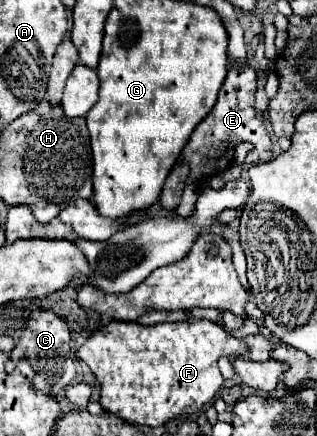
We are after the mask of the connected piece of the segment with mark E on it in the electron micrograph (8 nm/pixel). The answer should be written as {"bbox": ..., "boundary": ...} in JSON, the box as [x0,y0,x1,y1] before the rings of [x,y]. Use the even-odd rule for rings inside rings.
{"bbox":[181,61,273,185],"boundary":[[[231,61],[229,73],[227,73],[225,83],[219,91],[215,107],[197,125],[197,129],[193,131],[189,143],[185,145],[185,149],[181,153],[181,161],[189,163],[189,167],[191,167],[191,173],[189,173],[187,181],[191,181],[195,185],[203,185],[207,179],[211,179],[215,175],[221,175],[233,163],[235,147],[239,143],[245,143],[245,141],[255,145],[255,149],[251,149],[247,153],[247,165],[271,159],[273,143],[271,143],[269,131],[265,129],[263,113],[255,111],[255,91],[257,91],[257,73],[255,73],[255,69],[249,63],[239,65],[239,63]]]}

